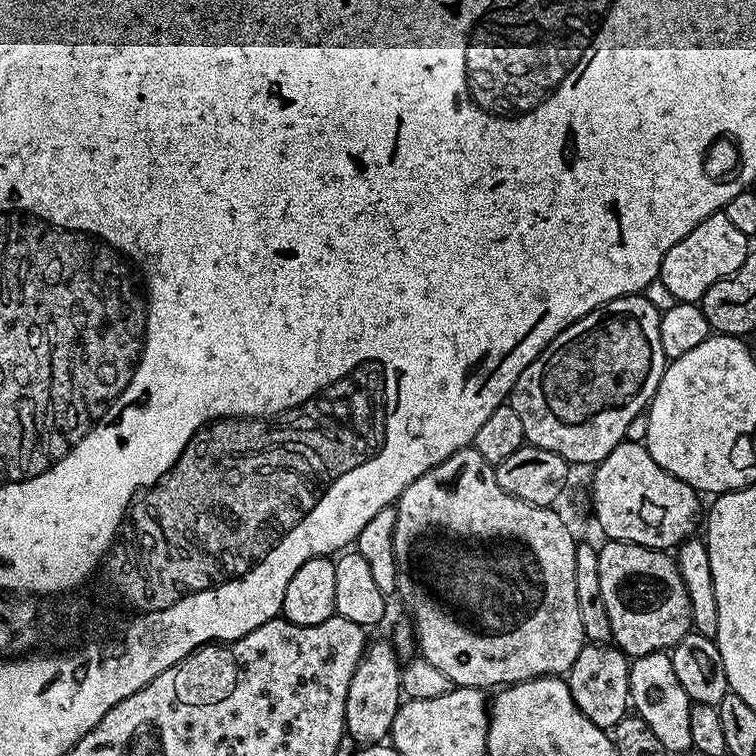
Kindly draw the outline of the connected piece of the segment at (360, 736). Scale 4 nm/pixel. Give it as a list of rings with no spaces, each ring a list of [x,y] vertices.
[[[387,639],[376,640],[365,647],[362,658],[354,670],[354,678],[350,678],[350,690],[346,694],[346,706],[344,707],[344,730],[347,739],[353,745],[381,743],[391,733],[394,714],[398,714],[402,703],[400,686],[401,663],[398,661],[395,649]]]

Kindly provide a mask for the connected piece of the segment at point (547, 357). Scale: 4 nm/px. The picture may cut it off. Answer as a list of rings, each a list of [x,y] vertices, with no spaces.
[[[643,294],[623,296],[578,318],[578,322],[549,342],[542,354],[522,370],[512,387],[510,403],[522,422],[525,441],[531,447],[562,454],[572,466],[595,466],[610,450],[625,443],[626,426],[647,409],[662,382],[666,361],[660,333],[661,315]]]

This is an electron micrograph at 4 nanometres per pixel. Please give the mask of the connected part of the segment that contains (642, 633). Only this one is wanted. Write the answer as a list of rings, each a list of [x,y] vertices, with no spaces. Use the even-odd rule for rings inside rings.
[[[605,539],[603,543],[604,545],[601,543],[598,548],[598,583],[602,586],[602,602],[606,602],[606,618],[610,618],[610,630],[615,647],[629,658],[670,650],[693,627],[690,598],[686,594],[686,582],[682,582],[682,574],[678,570],[675,559],[667,551],[647,548],[641,544],[631,544],[628,540]]]

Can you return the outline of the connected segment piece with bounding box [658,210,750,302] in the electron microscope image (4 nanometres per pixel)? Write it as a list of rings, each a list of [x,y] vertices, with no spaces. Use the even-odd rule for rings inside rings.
[[[721,210],[713,216],[708,216],[698,226],[694,226],[694,230],[690,230],[690,234],[686,234],[686,238],[682,238],[682,242],[670,246],[666,258],[662,258],[662,266],[660,267],[658,278],[662,282],[666,282],[670,294],[674,294],[677,302],[699,302],[702,294],[706,294],[706,290],[710,290],[710,286],[714,286],[714,282],[734,274],[738,270],[738,266],[742,266],[742,262],[746,262],[750,251],[750,245],[748,244],[750,244],[750,238],[746,234],[741,234],[726,219],[726,214]]]

